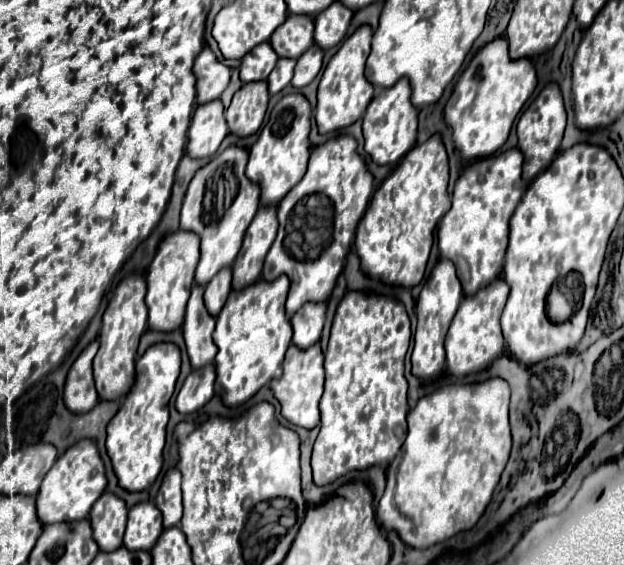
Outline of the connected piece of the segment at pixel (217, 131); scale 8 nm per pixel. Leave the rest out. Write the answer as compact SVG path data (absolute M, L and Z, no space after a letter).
M211 100L197 106L189 126L187 142L187 154L191 158L209 158L217 152L219 144L229 134L223 110L225 108L221 100Z

